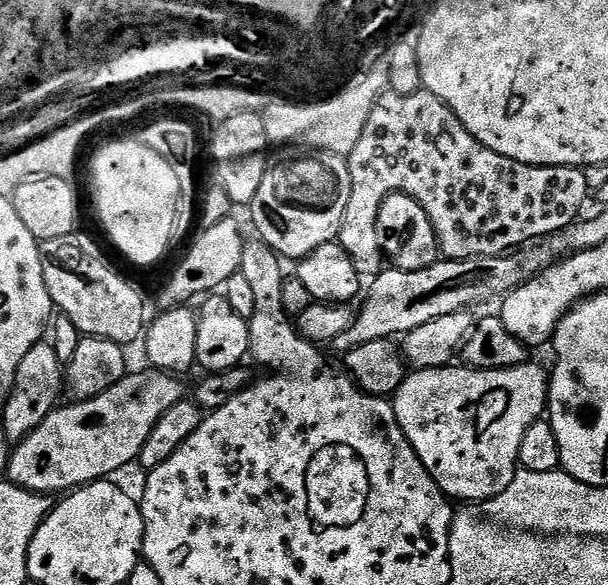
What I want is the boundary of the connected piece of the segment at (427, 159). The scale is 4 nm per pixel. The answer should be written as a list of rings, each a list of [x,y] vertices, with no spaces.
[[[390,90],[384,92],[373,106],[373,110],[369,110],[369,122],[365,122],[365,130],[361,130],[361,138],[357,138],[357,146],[353,146],[351,155],[347,157],[347,165],[349,166],[351,193],[349,194],[349,206],[345,206],[345,218],[341,222],[337,243],[343,247],[345,254],[349,254],[349,258],[353,260],[353,266],[357,266],[360,277],[363,278],[378,276],[381,265],[384,263],[385,257],[379,250],[379,239],[377,238],[377,214],[381,210],[385,198],[389,198],[395,192],[413,198],[427,211],[435,237],[439,240],[439,251],[448,260],[479,260],[483,256],[501,256],[512,250],[522,249],[532,242],[542,241],[544,238],[552,236],[554,232],[559,232],[562,228],[568,228],[569,225],[576,223],[581,216],[579,211],[586,206],[587,200],[589,204],[589,188],[587,192],[589,181],[584,169],[551,168],[548,164],[522,164],[513,158],[505,158],[501,154],[489,150],[489,146],[477,142],[473,138],[473,134],[469,134],[469,130],[465,130],[463,123],[456,118],[453,110],[449,110],[449,106],[445,102],[441,102],[441,98],[437,98],[432,92],[426,90],[421,90],[417,94],[397,94]]]

